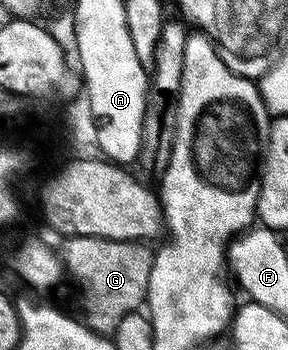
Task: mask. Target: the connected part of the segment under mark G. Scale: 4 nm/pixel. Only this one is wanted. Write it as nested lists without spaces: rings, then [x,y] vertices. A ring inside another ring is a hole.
[[[71,236],[64,243],[63,264],[68,275],[70,272],[77,279],[81,304],[85,307],[84,323],[95,332],[113,333],[121,319],[146,303],[154,249],[145,242],[103,237]]]

